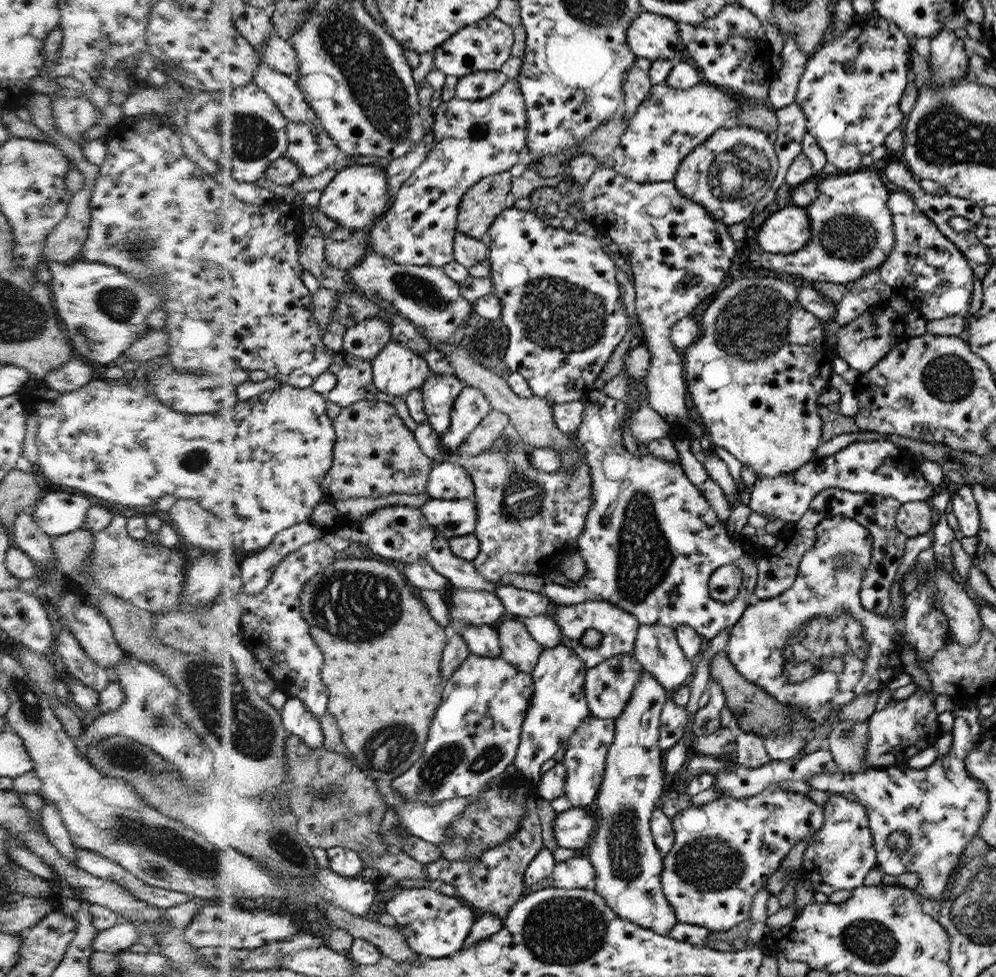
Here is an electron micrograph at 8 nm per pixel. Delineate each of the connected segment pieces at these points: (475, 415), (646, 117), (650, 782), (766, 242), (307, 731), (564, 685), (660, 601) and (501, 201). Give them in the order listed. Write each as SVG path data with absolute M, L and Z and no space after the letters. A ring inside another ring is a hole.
M467 385L453 410L453 426L441 436L443 444L451 452L459 452L474 429L488 416L492 404L484 391Z
M666 83L652 85L649 96L638 106L634 117L629 120L629 126L622 134L618 147L611 154L614 159L613 169L624 178L633 179L634 182L670 182L677 174L681 162L685 160L698 146L709 141L719 129L736 127L734 122L734 108L740 109L745 100L739 95L728 93L717 86L699 83L688 88L678 90L670 88Z
M643 670L633 697L630 698L621 716L615 719L614 746L610 745L610 754L605 758L606 782L601 782L602 790L597 794L598 804L594 806L597 816L596 827L587 846L590 852L586 856L593 862L596 871L596 885L593 889L605 898L608 905L623 919L629 919L638 926L664 935L678 924L678 919L674 908L670 906L663 893L661 885L663 856L657 849L653 834L650 834L650 816L653 816L652 812L655 811L656 802L662 794L662 782L664 782L660 728L661 712L666 701L666 690L658 683L657 676L652 671Z
M791 204L770 216L756 233L760 248L767 253L788 254L809 244L812 222L804 207Z
M292 697L282 710L283 723L291 734L305 739L312 748L322 748L326 742L324 728L319 716L310 712L307 704L300 698Z
M560 644L541 651L541 658L531 674L534 691L513 762L524 776L540 775L540 766L550 760L562 748L562 744L570 740L575 728L591 715L584 694L586 671L584 661L567 646Z
M592 389L588 392L582 398L582 402L585 404L585 409L583 412L582 424L576 432L576 437L579 439L580 444L584 446L584 450L586 450L586 452L584 452L584 459L588 462L590 469L592 469L593 498L596 499L596 504L594 504L593 508L589 510L588 517L585 520L584 532L582 532L580 538L578 538L579 541L577 542L576 552L586 563L586 573L578 583L572 582L570 587L546 582L542 589L542 594L546 595L546 598L550 600L551 604L557 606L570 606L581 604L581 602L608 601L616 607L621 607L622 610L628 611L629 614L632 614L634 618L638 620L640 625L672 626L672 628L680 627L681 625L688 625L693 627L706 642L712 640L722 629L730 629L732 626L737 625L742 614L750 608L748 598L750 598L750 595L755 593L758 574L760 573L758 571L757 562L768 548L759 547L759 553L752 556L744 553L742 542L740 542L740 540L737 541L736 539L732 541L729 537L727 528L725 527L725 523L720 522L719 518L716 517L716 511L708 500L706 500L704 493L693 482L688 480L685 470L681 465L681 461L663 459L658 455L646 452L646 450L645 453L640 452L639 456L635 456L632 452L629 452L628 449L626 449L624 443L622 443L622 433L624 430L624 422L628 418L628 412L631 411L631 408L627 403L622 402L621 399L610 398L609 395L605 395L598 389ZM730 565L734 565L734 568L740 568L740 572L742 572L742 586L740 586L740 591L738 591L738 595L734 597L732 602L720 602L719 600L714 600L709 592L710 578L718 568Z
M505 170L483 178L462 200L460 231L480 240L508 206L512 192L512 171Z

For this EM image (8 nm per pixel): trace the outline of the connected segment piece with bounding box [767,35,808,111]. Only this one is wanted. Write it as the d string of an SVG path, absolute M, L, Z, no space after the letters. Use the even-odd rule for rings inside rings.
M794 35L785 36L780 53L783 57L782 68L774 76L767 101L767 105L776 111L795 103L797 87L808 62L808 58L802 55Z

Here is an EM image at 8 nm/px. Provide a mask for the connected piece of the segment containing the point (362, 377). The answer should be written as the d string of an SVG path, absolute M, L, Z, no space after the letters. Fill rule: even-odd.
M343 350L335 356L331 370L338 375L339 383L327 395L329 400L337 402L343 407L374 399L394 403L409 427L414 432L418 430L419 422L412 416L407 397L388 394L376 386L372 360L358 358Z

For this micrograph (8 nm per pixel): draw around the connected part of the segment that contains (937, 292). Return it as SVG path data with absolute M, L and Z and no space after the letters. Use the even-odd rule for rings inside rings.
M906 192L891 194L889 210L893 216L896 240L885 264L881 265L881 282L891 287L894 294L904 298L905 305L917 310L926 321L968 315L974 274L965 254L946 235L942 235L940 228L914 202L913 195ZM932 248L950 252L950 258L943 266L937 268L928 264L926 254Z

